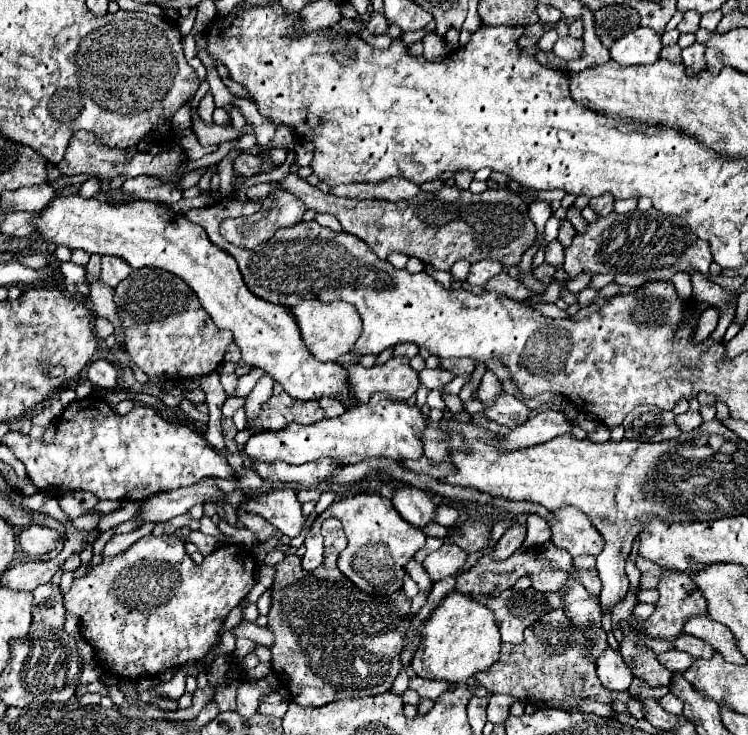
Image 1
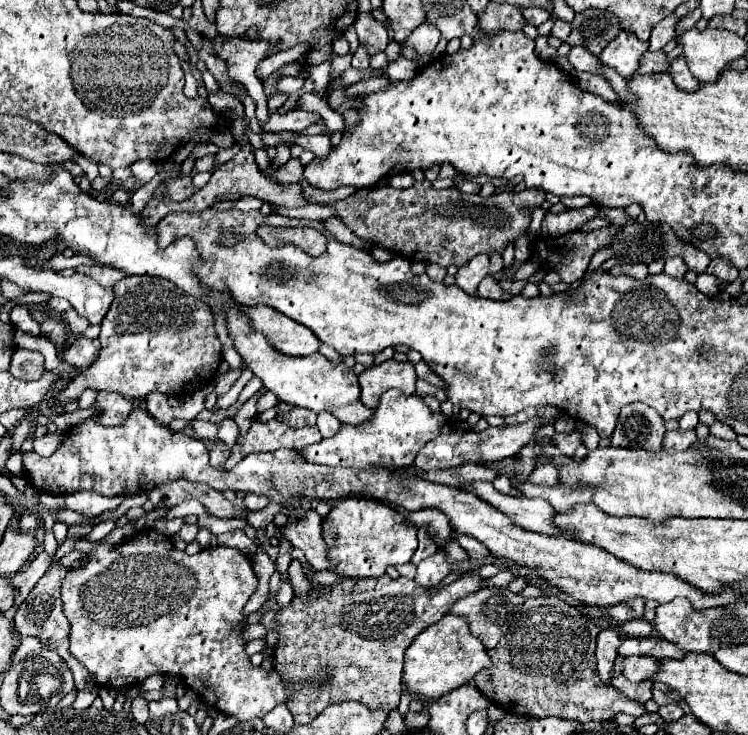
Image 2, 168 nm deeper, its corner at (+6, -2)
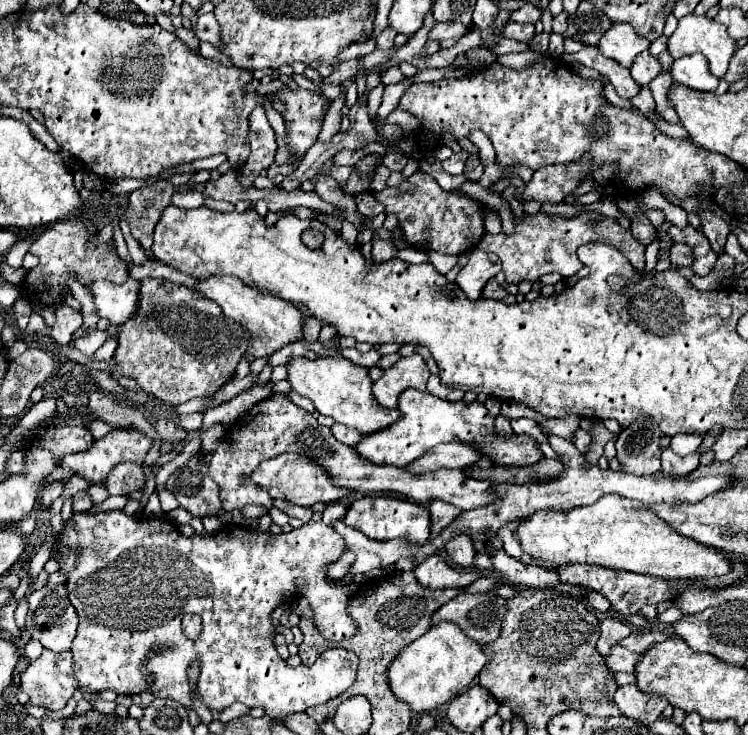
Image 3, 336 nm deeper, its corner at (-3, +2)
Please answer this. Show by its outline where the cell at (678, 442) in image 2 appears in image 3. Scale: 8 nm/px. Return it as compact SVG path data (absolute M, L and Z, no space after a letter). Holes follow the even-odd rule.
M670 448L662 450L662 472L670 476L686 476L698 468L698 454L688 454L684 458L676 456Z

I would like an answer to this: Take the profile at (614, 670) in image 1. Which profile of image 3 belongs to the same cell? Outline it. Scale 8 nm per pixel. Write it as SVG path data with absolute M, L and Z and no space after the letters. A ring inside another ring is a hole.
M604 618L600 622L600 638L596 642L596 650L602 656L608 656L610 648L614 644L618 644L622 638L626 638L628 634L630 634L630 626L628 624L624 624L618 618Z

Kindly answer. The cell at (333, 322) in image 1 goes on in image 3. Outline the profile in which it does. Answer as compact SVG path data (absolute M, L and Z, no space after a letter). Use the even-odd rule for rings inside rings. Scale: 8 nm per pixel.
M216 276L216 278L204 278L198 280L194 286L196 292L200 292L204 298L216 302L224 316L238 320L248 332L252 332L252 346L248 354L254 354L254 358L268 356L282 346L296 342L302 336L302 314L296 306L290 302L284 302L282 298L276 298L274 294L260 294L260 290L252 290L250 286L244 286L238 278L232 276Z

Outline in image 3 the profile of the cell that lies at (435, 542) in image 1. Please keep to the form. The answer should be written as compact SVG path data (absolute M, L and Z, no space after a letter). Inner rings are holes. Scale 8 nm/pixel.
M432 500L430 502L430 518L432 518L432 538L436 534L440 534L440 530L444 530L444 526L448 526L462 510L456 510L456 506L442 502L442 500Z

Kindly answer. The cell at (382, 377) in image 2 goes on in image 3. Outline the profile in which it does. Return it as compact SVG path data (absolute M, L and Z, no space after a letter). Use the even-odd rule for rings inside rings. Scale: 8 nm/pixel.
M412 354L406 358L400 358L394 366L390 366L384 376L374 382L372 392L376 400L386 408L398 406L398 396L408 390L426 390L426 382L430 378L430 370L420 354Z

